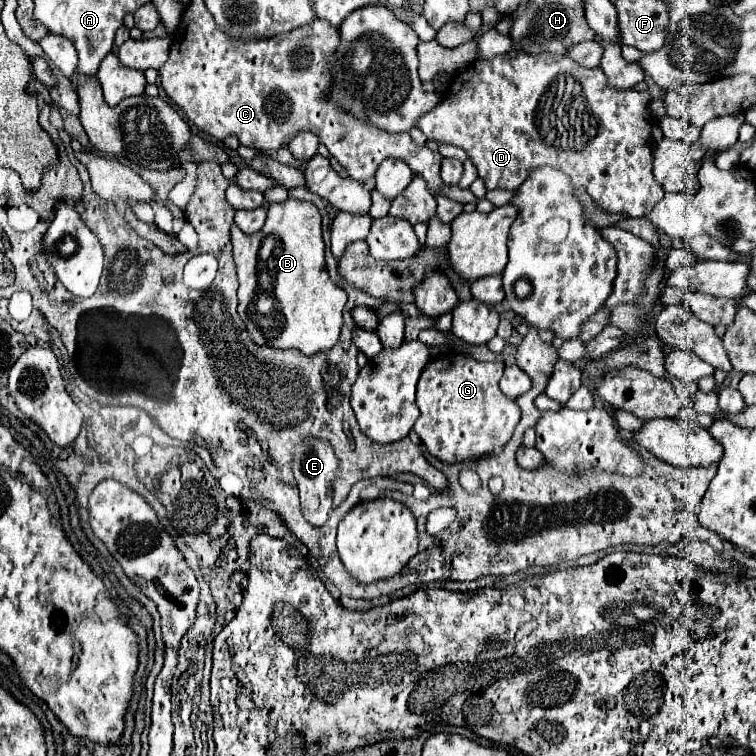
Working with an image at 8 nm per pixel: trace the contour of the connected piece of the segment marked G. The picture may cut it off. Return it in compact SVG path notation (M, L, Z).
M458 352L434 356L424 366L416 392L420 416L414 432L432 456L444 462L474 460L494 452L512 438L520 420L520 408L516 400L500 392L498 380L502 372L504 362L478 362Z

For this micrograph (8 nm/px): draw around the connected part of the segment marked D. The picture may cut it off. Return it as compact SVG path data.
M554 54L496 56L492 60L476 60L468 68L456 72L440 104L418 118L416 126L424 130L428 140L454 144L468 152L476 162L478 174L488 190L514 190L524 182L524 174L532 166L550 164L564 170L578 190L586 190L592 200L606 212L624 212L630 218L642 218L664 196L662 186L652 174L652 112L650 92L616 90L608 84L600 66L584 68L572 58Z

